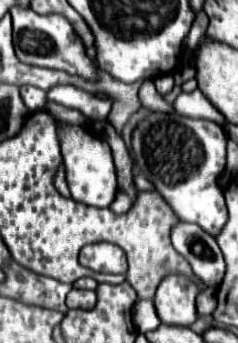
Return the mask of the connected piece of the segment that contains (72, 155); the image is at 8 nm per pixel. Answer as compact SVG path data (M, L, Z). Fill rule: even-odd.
M66 125L66 129L62 127L58 133L62 141L66 179L72 191L72 199L92 207L110 207L118 191L118 181L116 181L116 173L114 173L116 169L108 143L84 127L78 129L76 125Z

